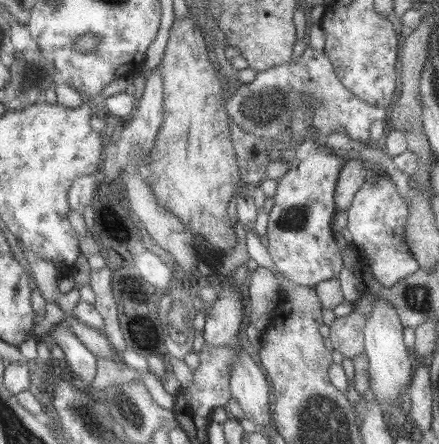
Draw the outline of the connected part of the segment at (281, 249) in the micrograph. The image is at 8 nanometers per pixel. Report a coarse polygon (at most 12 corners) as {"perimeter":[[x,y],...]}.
{"perimeter":[[293,147],[263,238],[310,289],[343,268],[330,221],[345,160]]}

